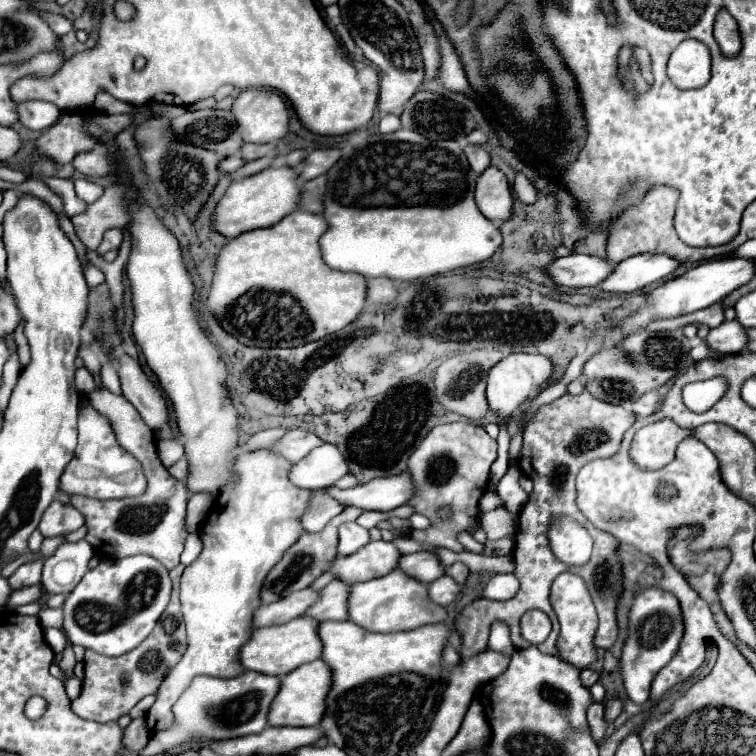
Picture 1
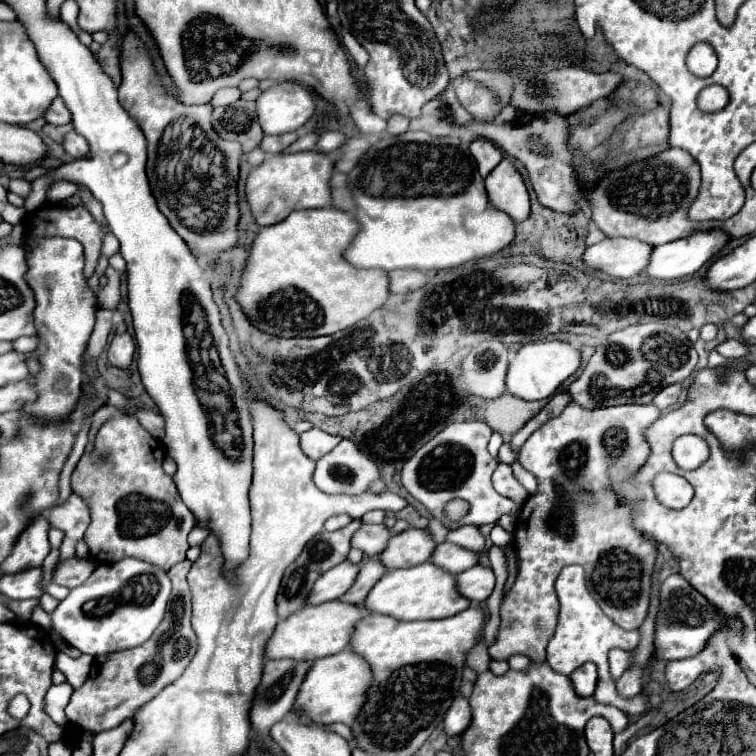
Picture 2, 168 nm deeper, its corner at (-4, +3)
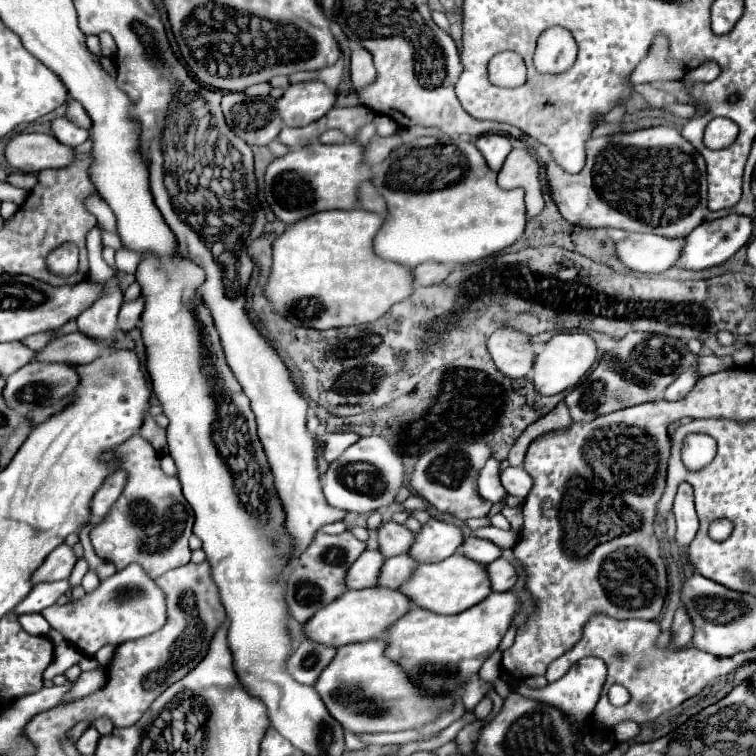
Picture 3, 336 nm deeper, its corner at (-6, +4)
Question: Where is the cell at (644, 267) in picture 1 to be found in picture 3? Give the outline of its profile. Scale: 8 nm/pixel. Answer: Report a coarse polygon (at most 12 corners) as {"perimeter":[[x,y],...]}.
{"perimeter":[[728,214],[686,236],[682,268],[724,264],[752,236],[752,218]]}

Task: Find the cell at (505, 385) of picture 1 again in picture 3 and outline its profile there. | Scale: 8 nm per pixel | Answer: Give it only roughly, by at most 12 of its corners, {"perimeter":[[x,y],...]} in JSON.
{"perimeter":[[560,332],[534,360],[534,388],[578,384],[598,358],[586,332]]}

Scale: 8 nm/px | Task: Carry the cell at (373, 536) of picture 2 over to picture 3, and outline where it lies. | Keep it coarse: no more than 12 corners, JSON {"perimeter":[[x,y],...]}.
{"perimeter":[[402,524],[378,528],[380,552],[386,558],[406,554],[414,534]]}

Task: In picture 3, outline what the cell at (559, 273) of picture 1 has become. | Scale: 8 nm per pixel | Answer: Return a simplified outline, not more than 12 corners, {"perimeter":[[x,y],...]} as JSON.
{"perimeter":[[630,234],[616,256],[642,274],[680,262],[684,238]]}

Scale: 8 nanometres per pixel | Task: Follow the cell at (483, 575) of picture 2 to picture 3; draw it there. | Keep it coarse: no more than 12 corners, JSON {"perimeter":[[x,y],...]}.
{"perimeter":[[506,558],[488,564],[494,592],[510,590],[518,580]]}

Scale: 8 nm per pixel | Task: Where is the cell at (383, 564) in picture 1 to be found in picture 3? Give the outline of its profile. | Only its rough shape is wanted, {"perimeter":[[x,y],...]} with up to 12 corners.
{"perimeter":[[430,518],[410,556],[440,562],[464,540],[458,526]]}

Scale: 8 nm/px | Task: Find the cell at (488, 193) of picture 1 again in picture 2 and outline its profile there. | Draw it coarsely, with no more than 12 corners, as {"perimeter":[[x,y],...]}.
{"perimeter":[[510,159],[486,177],[492,205],[514,223],[530,215],[528,189]]}

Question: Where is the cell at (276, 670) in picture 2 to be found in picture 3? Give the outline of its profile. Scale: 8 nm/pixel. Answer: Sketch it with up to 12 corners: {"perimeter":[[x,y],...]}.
{"perimeter":[[304,640],[288,658],[288,672],[314,686],[336,648]]}

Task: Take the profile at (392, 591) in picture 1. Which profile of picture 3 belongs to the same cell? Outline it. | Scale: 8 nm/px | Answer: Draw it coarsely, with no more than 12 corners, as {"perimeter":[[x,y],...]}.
{"perimeter":[[462,554],[420,564],[400,588],[414,606],[460,614],[490,592]]}

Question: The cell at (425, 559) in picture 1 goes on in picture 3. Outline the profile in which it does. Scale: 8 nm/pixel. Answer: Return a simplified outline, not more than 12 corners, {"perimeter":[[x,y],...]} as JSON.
{"perimeter":[[468,536],[458,552],[480,564],[502,556],[490,540]]}

